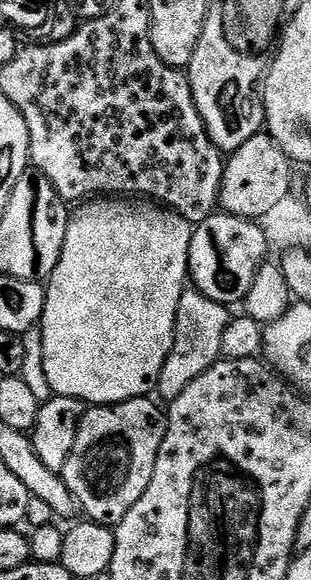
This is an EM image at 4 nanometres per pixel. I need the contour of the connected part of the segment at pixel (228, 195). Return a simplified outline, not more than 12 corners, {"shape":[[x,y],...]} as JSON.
{"shape":[[268,132],[228,158],[219,205],[260,219],[293,189]]}

